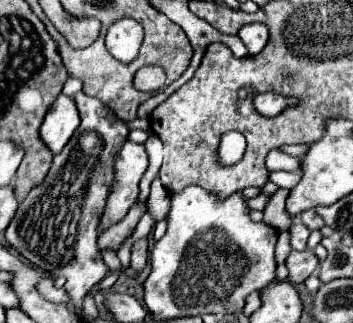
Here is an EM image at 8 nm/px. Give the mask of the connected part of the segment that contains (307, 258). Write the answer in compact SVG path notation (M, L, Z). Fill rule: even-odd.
M292 251L286 259L286 265L290 269L290 277L288 281L298 285L298 283L304 283L312 273L314 269L318 267L318 257L312 253L312 251Z

